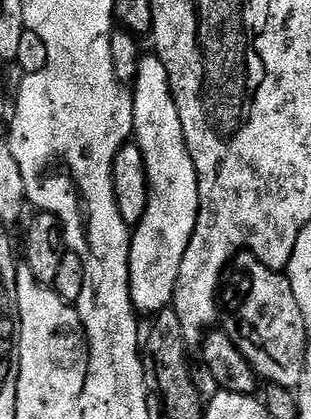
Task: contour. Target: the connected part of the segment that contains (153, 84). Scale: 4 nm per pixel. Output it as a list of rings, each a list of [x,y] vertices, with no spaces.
[[[148,52],[141,57],[132,90],[134,144],[142,152],[148,173],[148,203],[142,220],[132,230],[130,272],[132,273],[132,305],[141,315],[155,316],[173,305],[182,256],[196,231],[200,215],[200,181],[194,160],[182,132],[182,116],[178,116],[170,80],[162,60]]]

